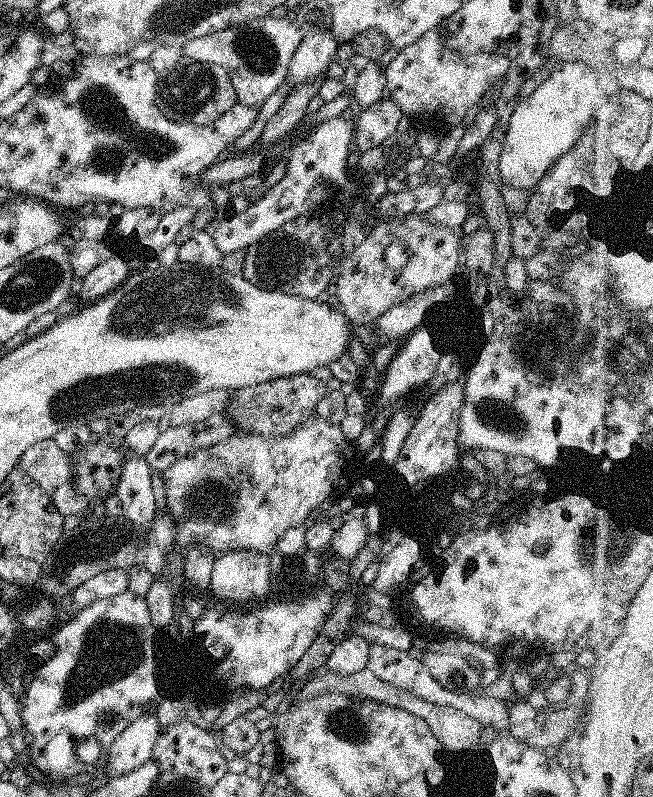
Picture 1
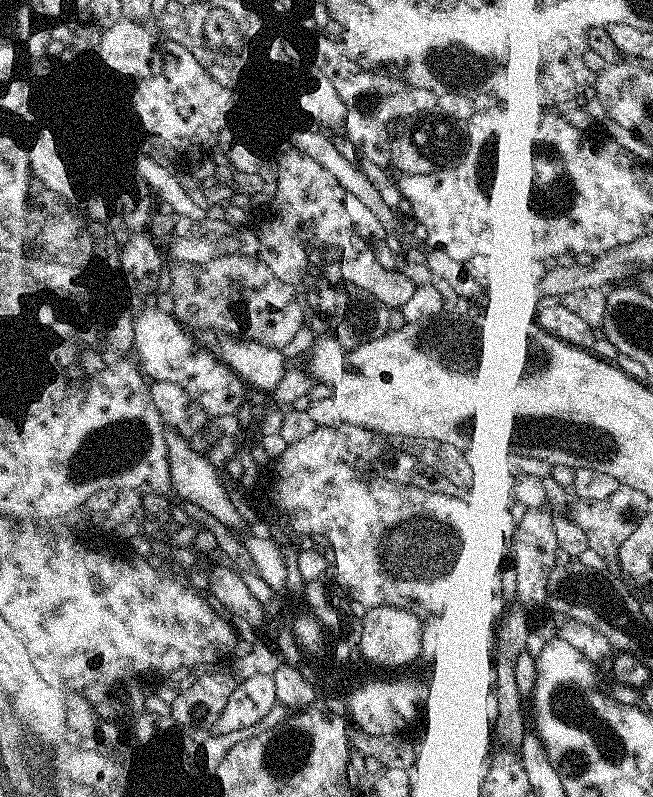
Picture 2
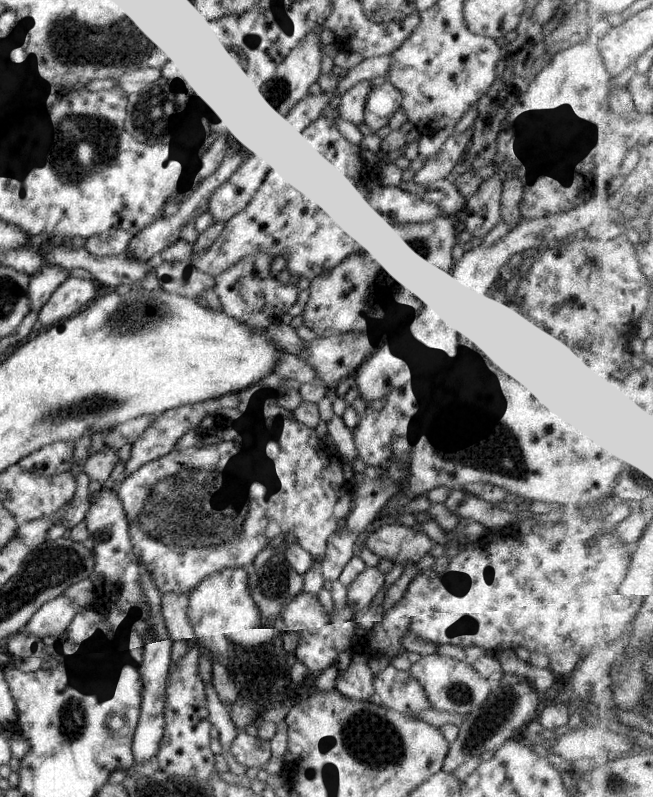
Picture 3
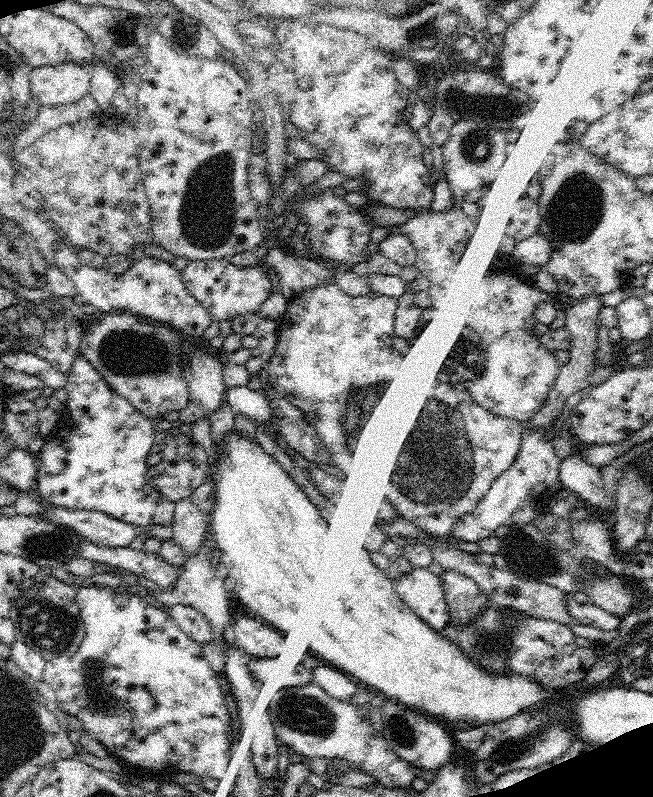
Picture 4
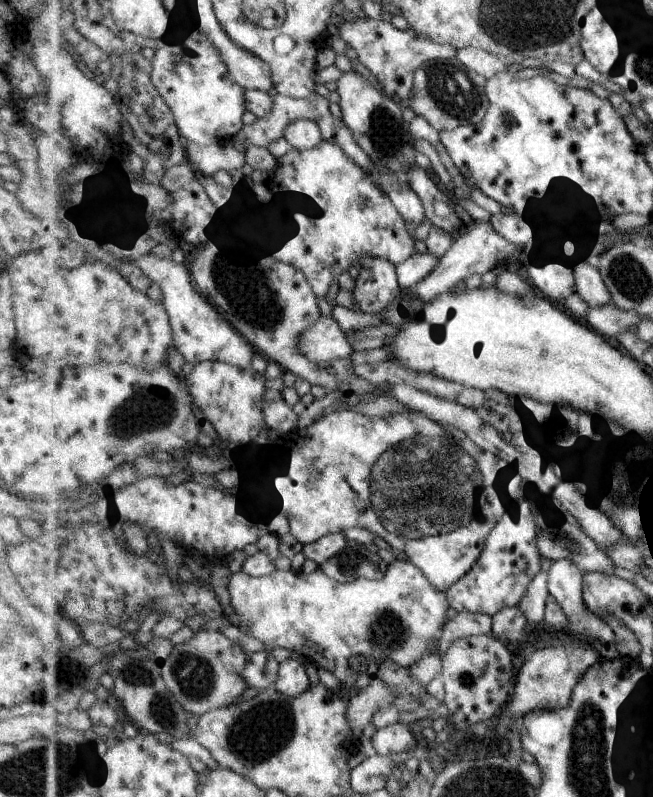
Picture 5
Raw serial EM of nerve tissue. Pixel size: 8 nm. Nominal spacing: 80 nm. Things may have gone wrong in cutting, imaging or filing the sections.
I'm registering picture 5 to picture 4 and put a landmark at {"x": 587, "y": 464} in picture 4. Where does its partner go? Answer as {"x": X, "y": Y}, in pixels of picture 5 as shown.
{"x": 509, "y": 635}

